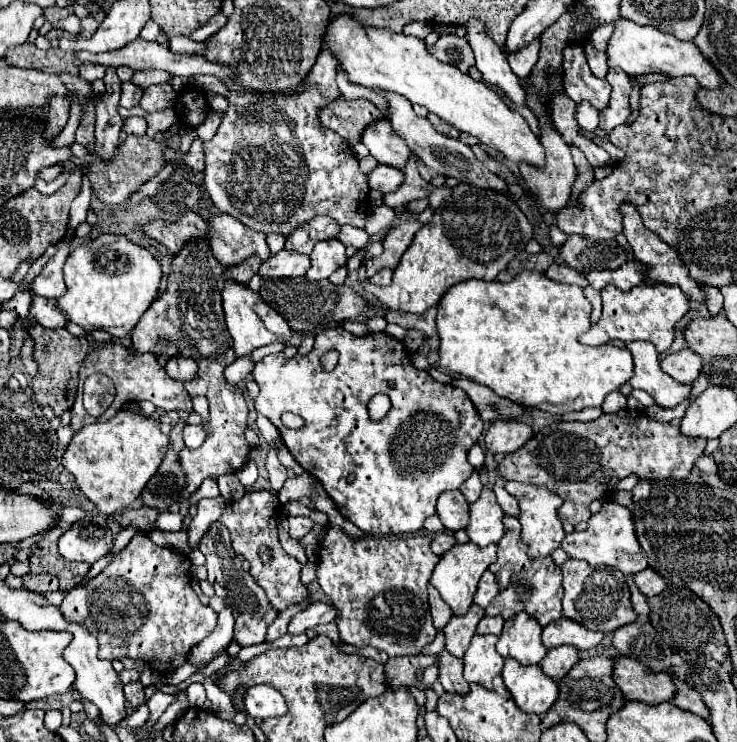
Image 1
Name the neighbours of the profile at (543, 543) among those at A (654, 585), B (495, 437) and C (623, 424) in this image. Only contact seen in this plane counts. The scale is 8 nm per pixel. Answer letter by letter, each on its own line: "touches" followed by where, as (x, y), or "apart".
A: apart
B: apart
C: touches (548, 490)

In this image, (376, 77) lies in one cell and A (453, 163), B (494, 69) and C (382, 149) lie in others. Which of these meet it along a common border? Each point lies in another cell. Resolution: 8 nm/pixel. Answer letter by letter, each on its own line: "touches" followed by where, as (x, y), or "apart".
A: touches (394, 92)
B: touches (486, 83)
C: apart

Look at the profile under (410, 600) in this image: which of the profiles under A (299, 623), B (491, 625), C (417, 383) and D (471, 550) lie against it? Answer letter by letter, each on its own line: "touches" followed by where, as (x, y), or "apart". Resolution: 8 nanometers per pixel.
A: touches (336, 608)
B: apart
C: touches (392, 535)
D: touches (433, 570)

